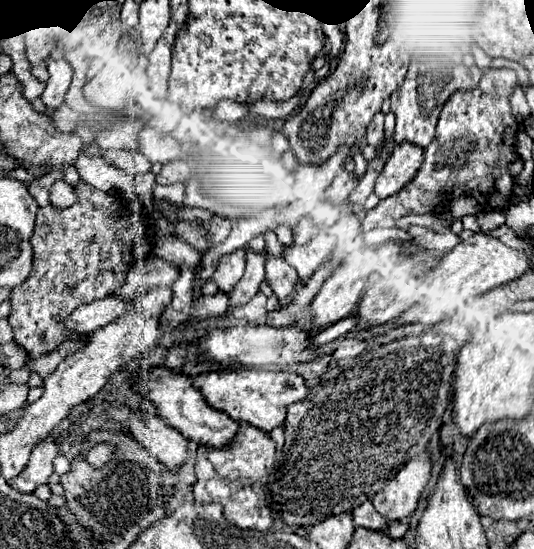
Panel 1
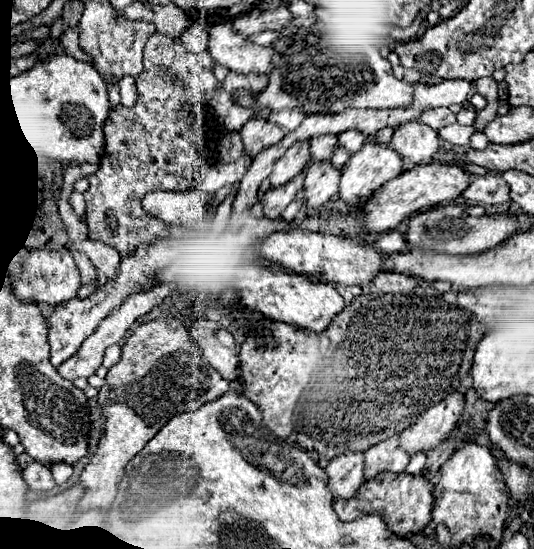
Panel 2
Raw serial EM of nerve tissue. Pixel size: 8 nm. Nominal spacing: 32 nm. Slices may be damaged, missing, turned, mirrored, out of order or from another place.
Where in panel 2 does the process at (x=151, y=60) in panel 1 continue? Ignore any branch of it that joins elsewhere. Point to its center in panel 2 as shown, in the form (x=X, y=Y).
(x=332, y=67)

